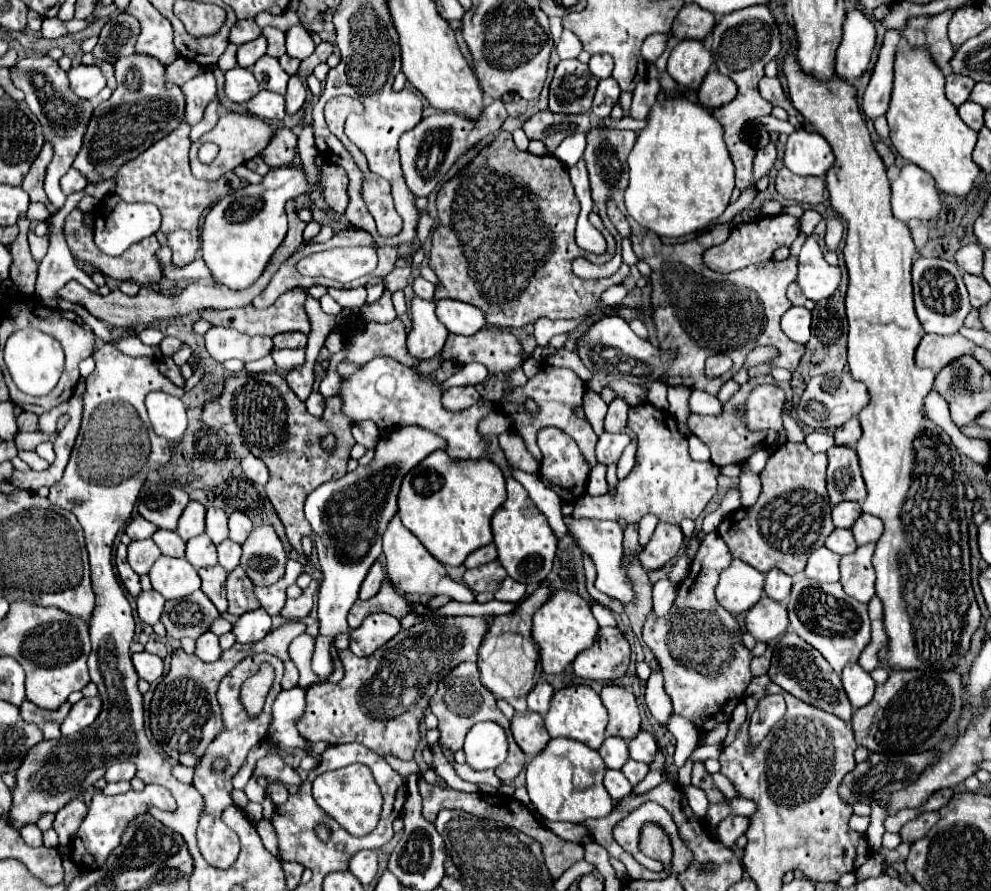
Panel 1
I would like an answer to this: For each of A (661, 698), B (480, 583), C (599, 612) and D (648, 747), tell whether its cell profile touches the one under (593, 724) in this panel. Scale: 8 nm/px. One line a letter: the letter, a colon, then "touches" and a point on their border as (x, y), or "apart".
A: apart
B: apart
C: apart
D: apart

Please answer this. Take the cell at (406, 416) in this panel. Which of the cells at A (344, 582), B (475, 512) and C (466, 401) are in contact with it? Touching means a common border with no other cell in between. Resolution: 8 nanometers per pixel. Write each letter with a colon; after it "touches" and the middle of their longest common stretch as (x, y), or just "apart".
A: touches (419, 427)
B: touches (463, 459)
C: touches (455, 410)

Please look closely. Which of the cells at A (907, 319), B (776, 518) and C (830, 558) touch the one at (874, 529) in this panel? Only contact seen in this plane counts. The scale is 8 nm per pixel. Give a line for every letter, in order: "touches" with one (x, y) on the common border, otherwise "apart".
A: touches (881, 521)
B: apart
C: apart

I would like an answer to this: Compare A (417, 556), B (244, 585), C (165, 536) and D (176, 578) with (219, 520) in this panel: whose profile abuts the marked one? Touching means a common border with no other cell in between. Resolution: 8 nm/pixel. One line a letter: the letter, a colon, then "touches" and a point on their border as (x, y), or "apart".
A: apart
B: apart
C: apart
D: apart

